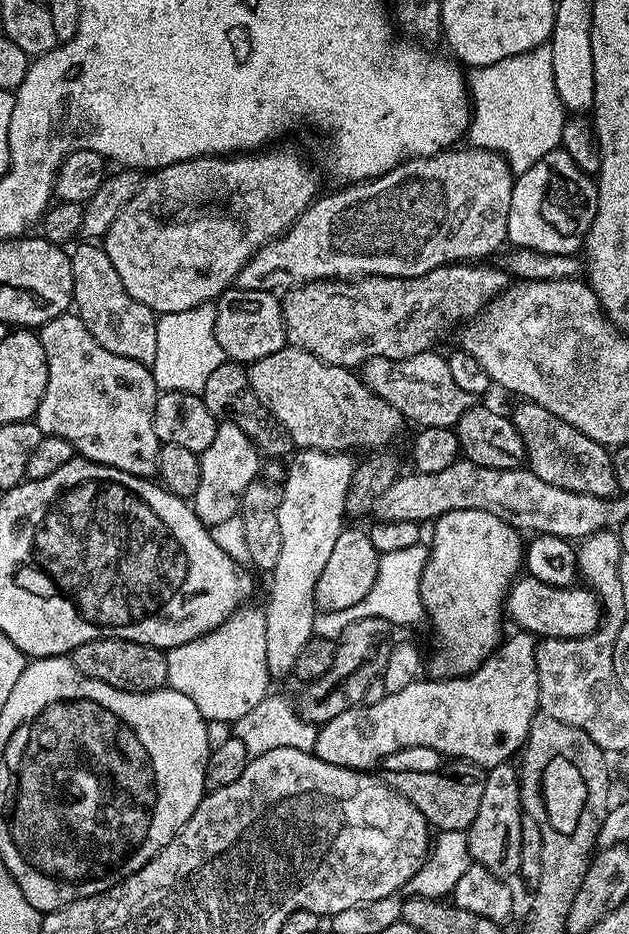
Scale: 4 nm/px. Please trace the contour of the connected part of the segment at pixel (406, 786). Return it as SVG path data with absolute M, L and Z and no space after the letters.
M475 766L460 767L464 768L457 772L404 772L394 780L394 786L427 818L433 829L467 830L474 822L474 814L478 814L478 806L482 803L486 772Z

